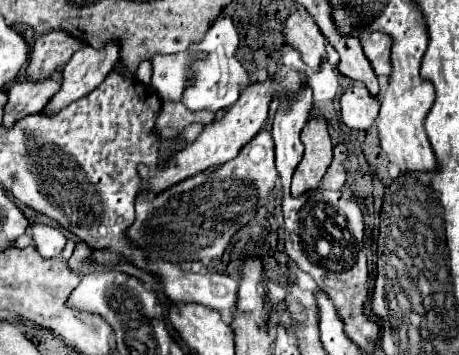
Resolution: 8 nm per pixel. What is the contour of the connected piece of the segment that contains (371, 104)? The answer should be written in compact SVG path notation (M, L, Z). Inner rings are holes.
M353 83L341 95L341 121L349 129L369 129L379 113L379 99L371 97L363 83Z

